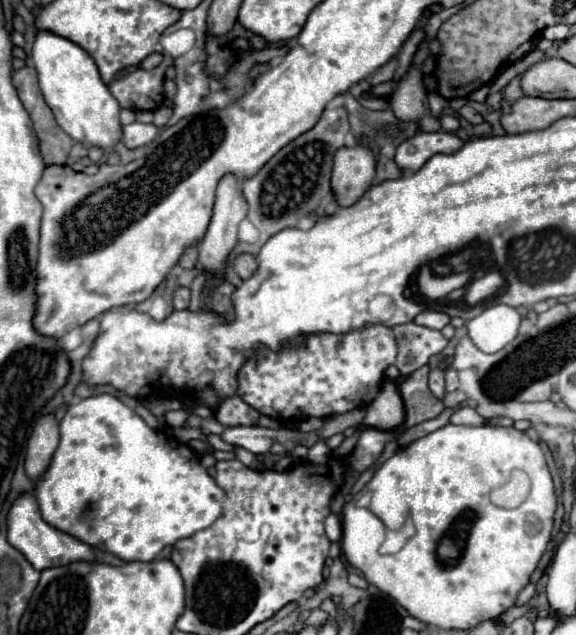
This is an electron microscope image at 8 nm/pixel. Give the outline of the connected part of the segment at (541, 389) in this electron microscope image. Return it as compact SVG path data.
M542 379L526 387L520 393L520 401L548 401L550 395L552 395L552 385L546 379Z

